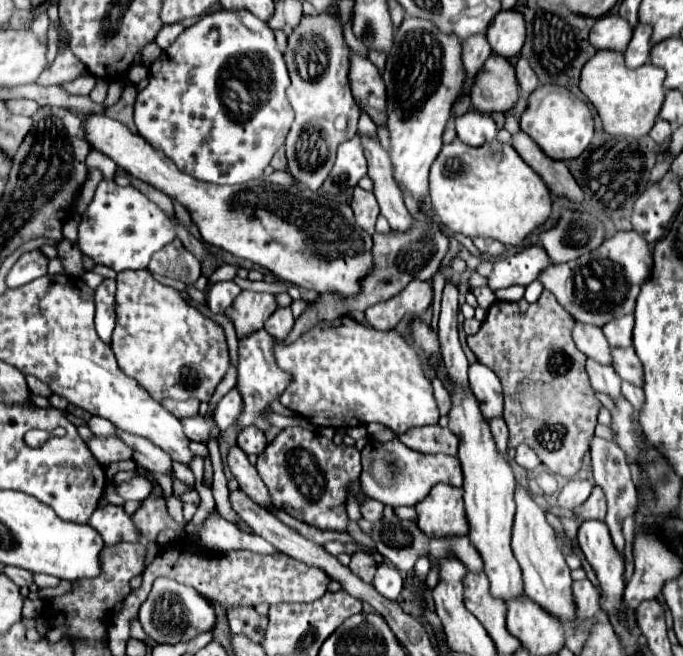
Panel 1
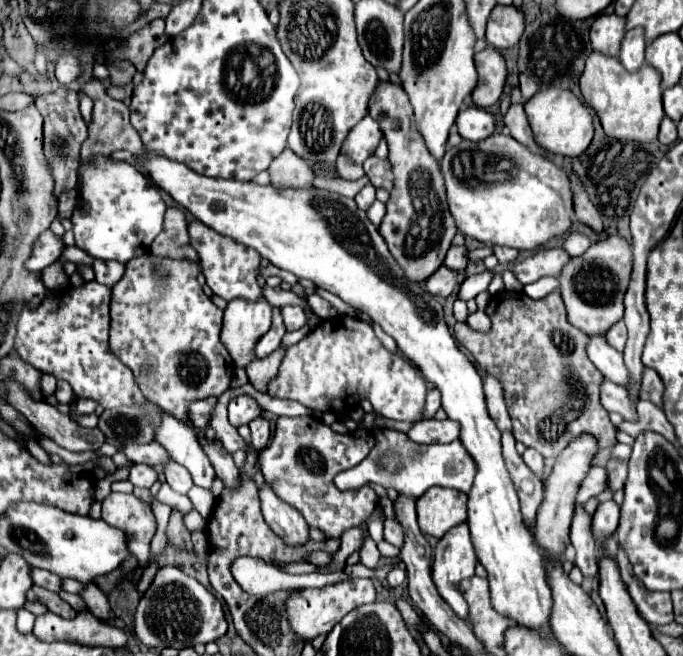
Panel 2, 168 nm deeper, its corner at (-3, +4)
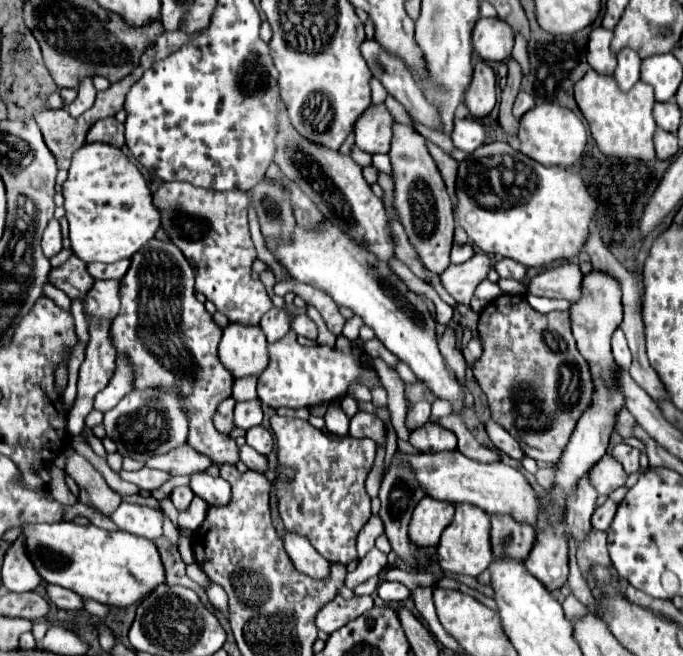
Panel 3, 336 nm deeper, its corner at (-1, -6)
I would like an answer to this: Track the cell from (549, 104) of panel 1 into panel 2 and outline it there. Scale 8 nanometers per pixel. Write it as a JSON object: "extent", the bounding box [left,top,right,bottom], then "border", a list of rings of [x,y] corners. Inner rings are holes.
{"extent":[524,86,594,156],"border":[[[550,86],[546,90],[540,90],[534,94],[526,104],[524,104],[534,140],[540,144],[540,148],[552,152],[552,154],[562,154],[562,156],[580,156],[588,146],[594,136],[594,126],[592,126],[592,114],[586,104],[582,104],[570,90],[562,90],[556,86]]]}

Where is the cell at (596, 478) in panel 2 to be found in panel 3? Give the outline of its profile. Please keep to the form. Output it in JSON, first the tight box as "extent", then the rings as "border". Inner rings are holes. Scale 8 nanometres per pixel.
{"extent":[588,454,628,496],"border":[[[606,454],[606,456],[596,464],[596,468],[592,468],[592,472],[590,472],[588,478],[590,478],[590,484],[596,488],[598,494],[608,496],[608,494],[612,494],[616,488],[624,486],[628,474],[622,470],[622,466],[620,466],[610,454]]]}

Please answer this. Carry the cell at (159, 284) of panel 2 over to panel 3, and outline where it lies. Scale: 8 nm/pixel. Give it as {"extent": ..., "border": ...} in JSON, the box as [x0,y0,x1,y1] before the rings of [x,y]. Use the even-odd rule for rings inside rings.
{"extent":[110,240,236,464],"border":[[[150,240],[134,254],[132,264],[120,284],[120,312],[112,322],[110,338],[116,354],[126,358],[134,372],[134,388],[158,388],[180,398],[180,408],[188,418],[188,444],[208,456],[212,464],[236,464],[236,442],[216,432],[212,416],[216,406],[232,394],[234,378],[218,358],[222,328],[214,322],[202,302],[196,300],[194,270],[174,244]]]}

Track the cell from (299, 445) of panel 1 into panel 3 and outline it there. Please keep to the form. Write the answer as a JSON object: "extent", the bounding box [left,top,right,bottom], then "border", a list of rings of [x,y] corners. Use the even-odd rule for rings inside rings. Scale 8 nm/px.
{"extent":[272,416,376,564],"border":[[[272,416],[272,432],[278,442],[278,468],[276,468],[276,500],[278,512],[286,530],[298,532],[310,540],[310,544],[328,560],[348,564],[356,560],[356,536],[370,518],[370,496],[364,490],[368,472],[374,466],[376,442],[370,438],[340,438],[330,440],[322,430],[314,428],[306,420]]]}

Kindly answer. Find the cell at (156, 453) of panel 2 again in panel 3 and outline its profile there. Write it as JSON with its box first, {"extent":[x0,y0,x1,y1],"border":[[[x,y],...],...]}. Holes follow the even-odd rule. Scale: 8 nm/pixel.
{"extent":[146,444,210,476],"border":[[[182,444],[174,450],[170,450],[168,454],[162,456],[152,456],[146,460],[146,468],[156,468],[162,472],[168,472],[170,476],[188,476],[196,470],[206,470],[210,466],[210,460],[206,460],[206,456],[194,452],[194,448],[190,448],[188,444]]]}

